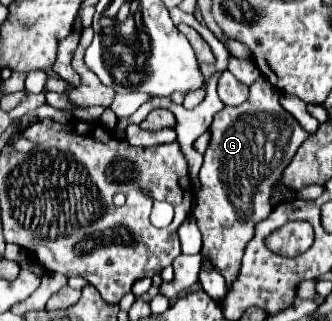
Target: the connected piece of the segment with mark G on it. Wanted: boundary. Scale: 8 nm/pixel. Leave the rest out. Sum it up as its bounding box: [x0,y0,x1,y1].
[193,78,309,286]

